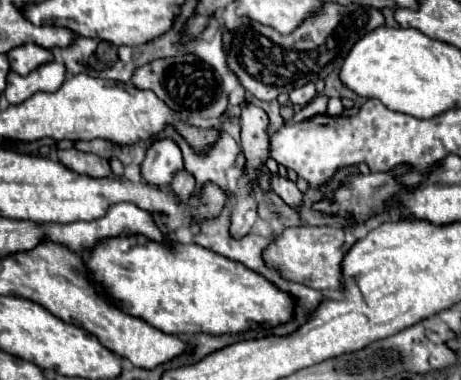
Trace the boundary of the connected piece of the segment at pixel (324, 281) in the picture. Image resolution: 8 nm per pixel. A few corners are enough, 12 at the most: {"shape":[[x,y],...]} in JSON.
{"shape":[[289,227],[263,257],[285,279],[343,289],[349,227]]}

